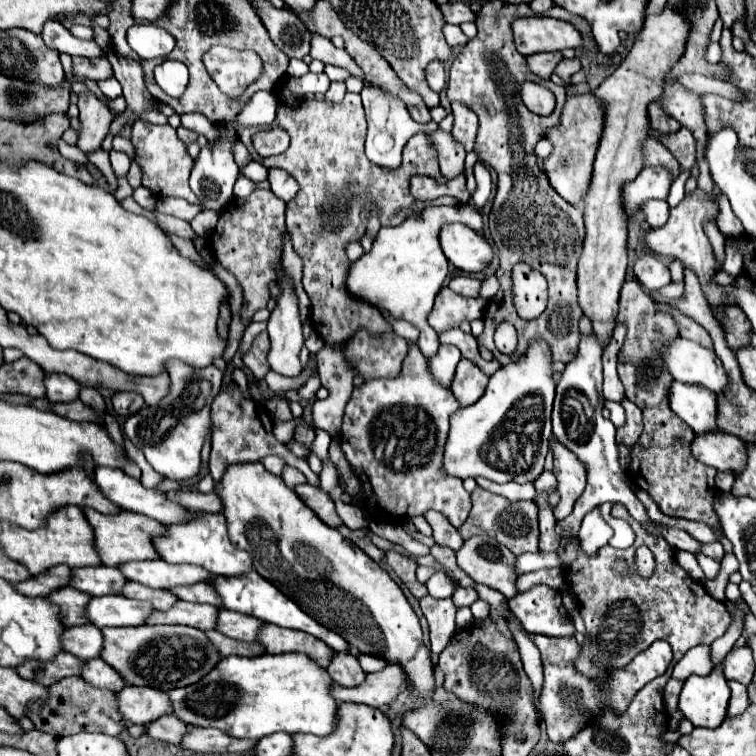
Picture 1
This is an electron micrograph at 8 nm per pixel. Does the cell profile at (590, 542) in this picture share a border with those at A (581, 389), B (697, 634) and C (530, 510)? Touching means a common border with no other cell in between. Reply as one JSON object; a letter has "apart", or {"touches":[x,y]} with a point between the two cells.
{"A":{"touches":[583,516]},"B":{"touches":[595,552]},"C":"apart"}

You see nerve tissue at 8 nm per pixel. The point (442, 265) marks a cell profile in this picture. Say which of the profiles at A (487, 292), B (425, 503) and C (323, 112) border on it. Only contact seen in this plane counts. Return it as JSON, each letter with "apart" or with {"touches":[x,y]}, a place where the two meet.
{"A":"apart","B":{"touches":[414,326]},"C":{"touches":[355,295]}}

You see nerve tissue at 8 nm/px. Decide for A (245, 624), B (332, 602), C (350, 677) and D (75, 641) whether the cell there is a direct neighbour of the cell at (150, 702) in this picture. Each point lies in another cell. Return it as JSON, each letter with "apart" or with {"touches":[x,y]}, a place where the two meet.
{"A":"apart","B":"apart","C":"apart","D":"apart"}

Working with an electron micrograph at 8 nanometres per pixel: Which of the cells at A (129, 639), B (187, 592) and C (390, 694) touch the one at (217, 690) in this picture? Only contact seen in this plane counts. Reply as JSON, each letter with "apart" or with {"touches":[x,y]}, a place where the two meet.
{"A":{"touches":[199,680]},"B":"apart","C":{"touches":[332,694]}}

